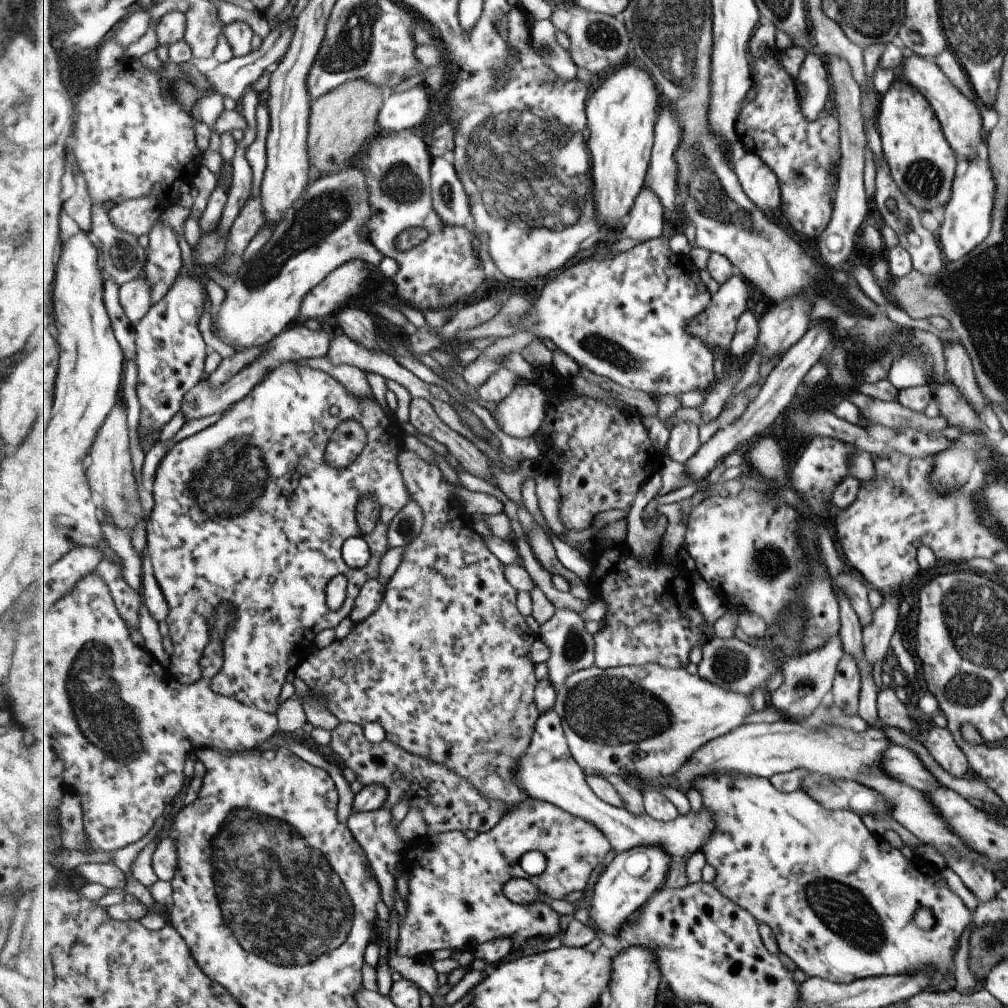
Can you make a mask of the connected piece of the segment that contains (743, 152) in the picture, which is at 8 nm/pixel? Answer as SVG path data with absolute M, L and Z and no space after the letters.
M740 141L730 148L730 152L737 176L749 198L767 212L781 209L783 196L776 172L757 153L746 150Z

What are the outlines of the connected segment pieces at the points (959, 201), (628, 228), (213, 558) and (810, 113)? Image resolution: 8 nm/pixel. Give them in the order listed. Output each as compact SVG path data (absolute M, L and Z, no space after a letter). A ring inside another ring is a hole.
M986 145L979 146L978 154L968 162L967 170L960 178L953 178L950 199L943 212L943 222L934 235L940 251L947 261L959 260L969 254L986 236L990 229L991 207L994 195L994 178L988 163Z
M644 187L627 216L622 235L644 243L665 236L663 224L665 224L664 204L651 187Z
M288 362L283 366L271 371L263 382L257 385L249 396L241 399L238 403L226 412L223 418L215 424L187 437L178 443L175 443L168 449L167 453L157 466L155 475L155 504L151 510L149 518L146 520L147 545L145 550L151 555L151 562L154 566L154 573L163 589L171 612L167 617L166 624L169 628L169 635L174 642L174 653L171 655L169 672L181 681L184 685L192 685L201 680L201 654L207 648L212 639L212 624L210 620L216 616L218 607L226 603L232 608L236 616L234 623L228 626L226 637L223 641L223 664L221 670L211 679L212 689L223 696L233 697L243 704L261 709L262 711L276 714L280 709L281 688L289 676L289 672L295 670L305 662L309 655L313 654L317 647L315 638L319 632L325 628L336 629L343 620L352 615L356 606L356 600L360 596L361 589L366 582L371 579L380 577L381 559L389 552L390 542L388 532L395 516L401 512L405 505L412 500L409 489L404 481L403 473L400 469L399 457L403 452L403 442L405 442L405 432L401 428L401 423L396 414L391 412L386 404L374 401L370 398L359 398L355 396L344 384L341 384L332 374L324 370L307 368L301 366L298 362ZM358 420L368 432L368 445L365 450L358 456L358 459L349 467L343 470L337 470L327 464L325 453L330 438L335 429L343 422ZM372 493L376 496L380 506L380 518L375 530L363 538L369 543L372 552L372 563L370 562L365 568L351 568L343 558L343 548L347 540L353 537L361 536L355 508L359 502L361 494ZM342 574L347 580L347 597L337 611L331 612L327 606L327 584L337 576Z
M807 53L801 63L800 75L797 81L805 86L805 99L801 101L804 117L808 121L818 118L825 108L825 102L830 98L829 80L823 62L813 53Z

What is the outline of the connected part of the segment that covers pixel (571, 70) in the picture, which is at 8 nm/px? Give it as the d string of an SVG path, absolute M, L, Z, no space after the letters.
M551 19L540 20L532 31L532 45L545 64L564 81L577 78L577 65L571 53L558 43L558 29Z

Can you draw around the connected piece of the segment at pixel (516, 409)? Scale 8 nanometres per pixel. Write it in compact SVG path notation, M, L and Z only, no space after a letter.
M531 382L517 384L506 399L494 404L495 421L509 436L534 437L547 418L547 401L541 386Z

